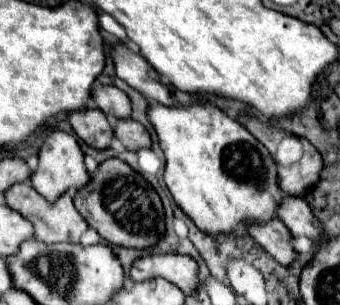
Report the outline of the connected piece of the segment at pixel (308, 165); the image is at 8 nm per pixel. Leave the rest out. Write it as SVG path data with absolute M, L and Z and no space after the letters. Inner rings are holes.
M301 138L301 144L303 156L297 162L289 166L277 164L279 188L291 196L301 196L305 188L309 188L309 184L317 180L317 172L321 172L321 154L305 138Z

